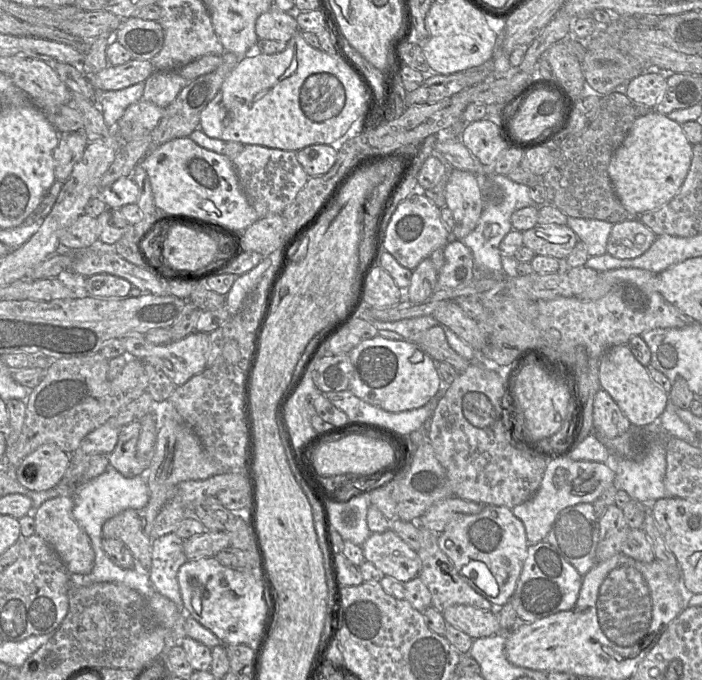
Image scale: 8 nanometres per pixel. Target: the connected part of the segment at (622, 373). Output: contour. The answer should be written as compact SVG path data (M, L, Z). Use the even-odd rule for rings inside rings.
M628 345L610 348L599 360L601 389L609 393L633 426L644 427L656 423L666 408L669 394L658 386L647 368L633 355Z

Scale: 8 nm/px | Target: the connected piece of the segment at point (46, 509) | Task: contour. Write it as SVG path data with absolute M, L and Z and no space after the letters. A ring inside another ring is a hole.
M71 496L45 501L35 515L35 533L54 549L70 574L89 574L95 564L95 553L89 536L73 516L73 507Z

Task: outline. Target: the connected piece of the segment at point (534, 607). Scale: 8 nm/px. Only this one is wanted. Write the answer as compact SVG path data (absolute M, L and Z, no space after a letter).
M547 541L530 544L515 592L511 597L519 625L572 609L579 596L582 577L576 568Z

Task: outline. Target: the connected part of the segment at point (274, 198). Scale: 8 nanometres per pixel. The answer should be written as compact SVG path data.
M245 145L243 151L231 160L246 199L259 218L281 214L308 180L308 175L298 162L294 151Z

